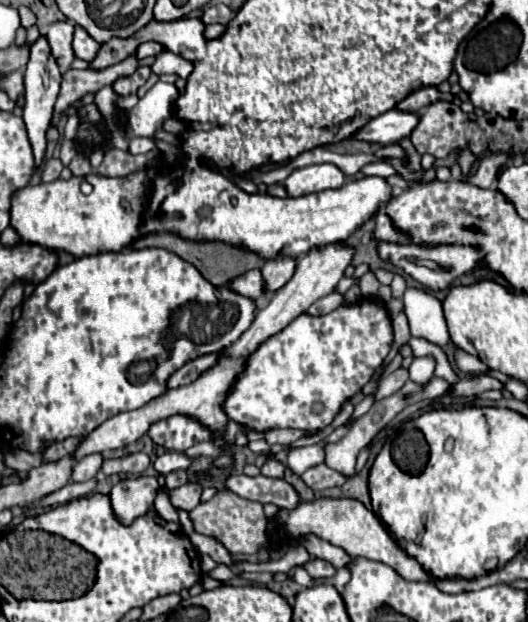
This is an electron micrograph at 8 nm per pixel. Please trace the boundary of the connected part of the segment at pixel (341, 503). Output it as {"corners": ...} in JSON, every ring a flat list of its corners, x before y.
{"corners":[[318,498,312,502,302,500,294,510,278,510,276,522,282,526,286,540,300,540,308,534,314,534,334,546,344,548,350,556,362,556,362,558,388,564,406,580,432,578,430,574,424,572,424,568,412,556,408,556,402,548,398,548,390,532,376,518,376,514,354,498]]}

